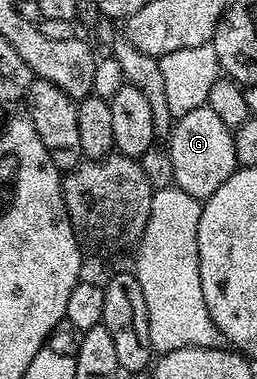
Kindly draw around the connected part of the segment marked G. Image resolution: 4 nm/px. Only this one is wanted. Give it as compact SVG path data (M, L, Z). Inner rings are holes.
M209 104L193 108L173 123L168 139L168 155L172 160L173 185L199 200L210 198L212 192L216 192L216 188L220 188L220 184L224 184L224 180L239 169L234 130L216 116Z

